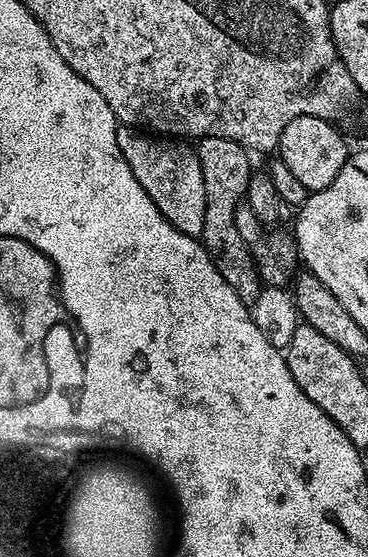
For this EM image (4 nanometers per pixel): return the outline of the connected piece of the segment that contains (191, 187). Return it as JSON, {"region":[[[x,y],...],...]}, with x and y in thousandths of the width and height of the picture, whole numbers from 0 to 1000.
{"region":[[[356,226],[318,228],[318,262],[351,291],[351,305],[361,305],[361,320],[383,327],[383,341],[416,355],[416,370],[438,377],[438,384],[492,420],[505,424],[549,425],[552,408],[557,406],[557,320],[546,320],[546,291],[541,275],[527,264],[505,266],[505,257],[478,255],[465,248],[435,248],[421,241],[402,241],[389,233],[370,233]]]}

